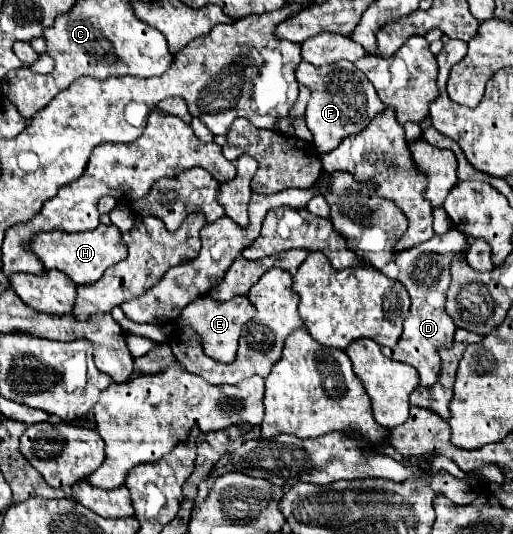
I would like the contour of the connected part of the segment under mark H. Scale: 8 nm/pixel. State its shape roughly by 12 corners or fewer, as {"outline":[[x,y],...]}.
{"outline":[[114,225],[38,233],[30,247],[46,269],[76,285],[98,281],[128,249]]}

